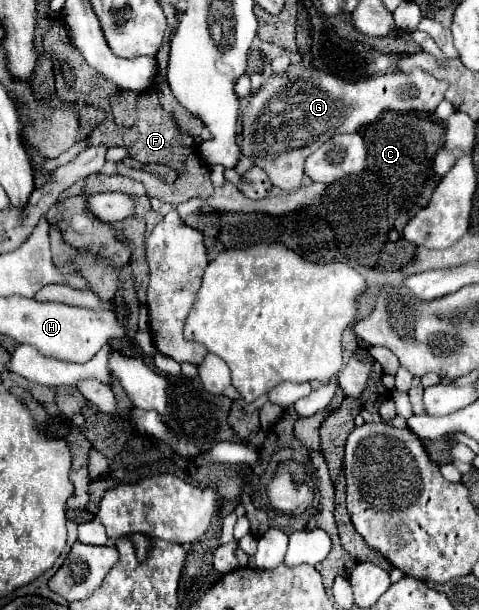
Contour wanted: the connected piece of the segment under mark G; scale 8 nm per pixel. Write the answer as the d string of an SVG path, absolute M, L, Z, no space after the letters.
M291 64L283 76L255 74L251 88L251 102L243 110L243 154L267 172L273 186L297 190L303 180L305 158L327 142L327 138L341 132L355 132L361 126L375 122L385 110L433 112L443 100L447 82L441 82L423 70L413 70L351 84L331 74Z

